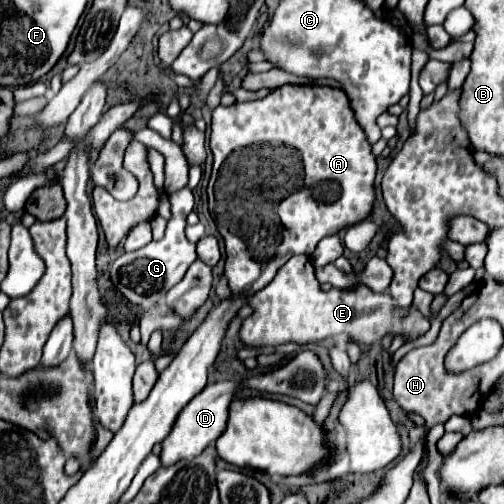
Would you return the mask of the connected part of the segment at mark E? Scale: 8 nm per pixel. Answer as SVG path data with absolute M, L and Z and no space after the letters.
M309 256L290 258L274 276L274 280L250 298L250 306L254 314L244 320L240 338L246 346L262 348L262 346L282 346L288 342L308 344L320 342L338 334L346 334L354 342L364 346L376 344L376 340L392 334L404 336L406 340L416 340L430 329L431 323L424 318L418 308L412 304L410 310L402 310L396 306L390 294L374 294L366 286L356 286L352 290L332 288L328 292L320 290L314 266Z

